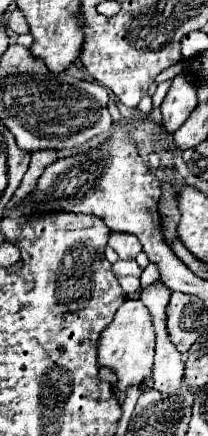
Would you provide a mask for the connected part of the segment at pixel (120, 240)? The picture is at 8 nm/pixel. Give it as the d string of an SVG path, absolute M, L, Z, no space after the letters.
M111 233L109 245L117 251L119 259L135 259L141 253L141 243L129 233Z

